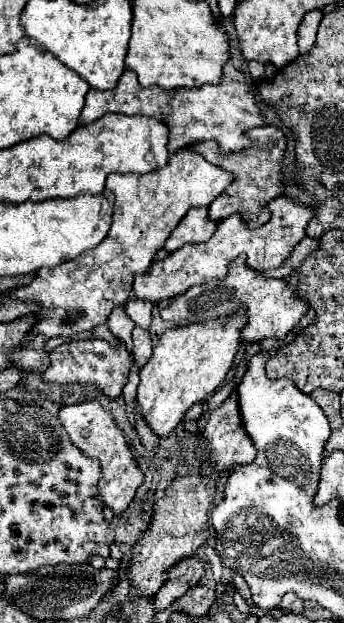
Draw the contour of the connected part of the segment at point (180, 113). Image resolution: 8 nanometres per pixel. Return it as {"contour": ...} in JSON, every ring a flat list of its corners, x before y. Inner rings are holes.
{"contour":[[231,64,225,66,225,80,221,84,205,84,201,88,177,88,177,90,163,90,159,86,143,88,137,82,137,74,133,70,127,70,117,88,113,90,89,90,85,108,81,114,81,124,91,124,97,118,101,118,107,112,119,112,119,114,143,114,159,118,167,124,169,132,169,152,177,152,183,148,189,148,191,144,215,140,221,144,223,152,239,152,245,148,251,148,251,138,245,134,251,128,263,126,263,116,257,106,257,84,233,68]]}

